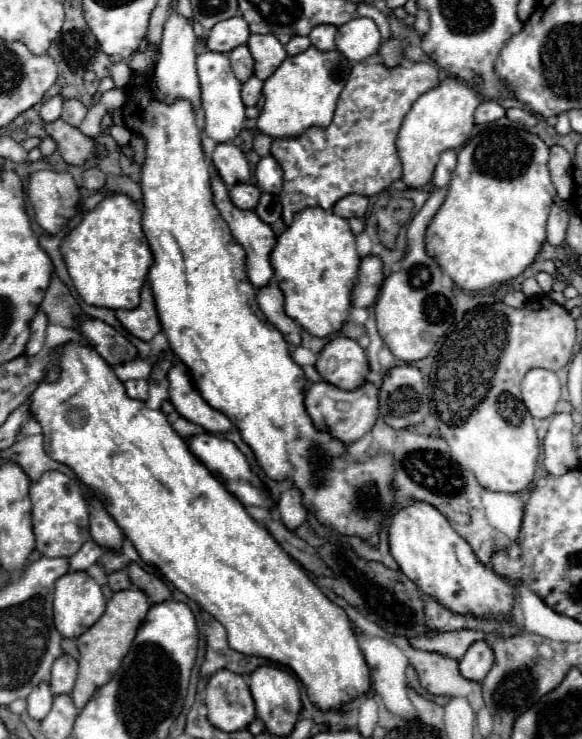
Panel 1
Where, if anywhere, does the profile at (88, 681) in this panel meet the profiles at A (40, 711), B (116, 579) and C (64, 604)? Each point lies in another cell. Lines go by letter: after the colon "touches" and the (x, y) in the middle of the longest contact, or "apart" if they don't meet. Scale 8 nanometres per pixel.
A: apart
B: touches (123, 589)
C: touches (94, 623)

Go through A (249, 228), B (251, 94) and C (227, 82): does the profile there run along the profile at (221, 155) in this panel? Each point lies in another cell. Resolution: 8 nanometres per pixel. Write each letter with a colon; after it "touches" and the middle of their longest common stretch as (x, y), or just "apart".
A: touches (221, 180)
B: apart
C: touches (225, 142)

